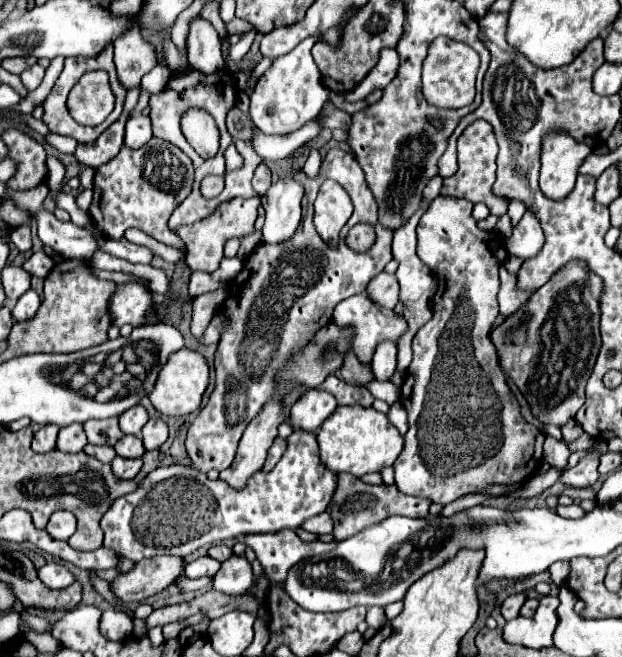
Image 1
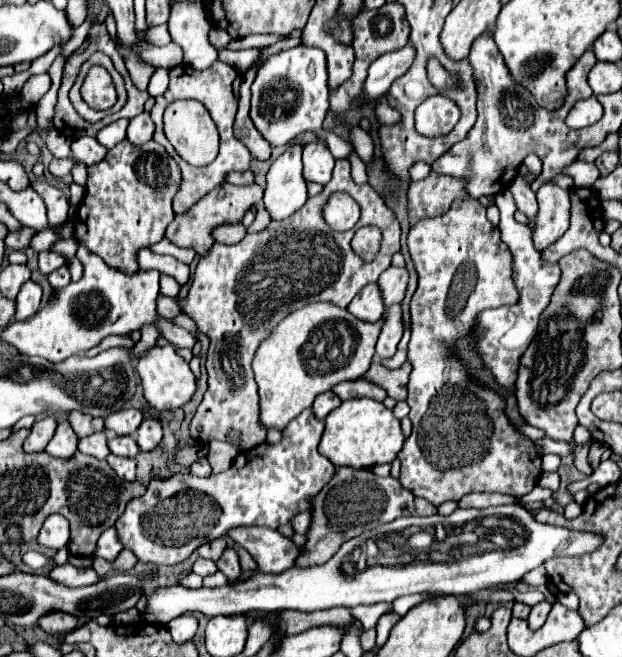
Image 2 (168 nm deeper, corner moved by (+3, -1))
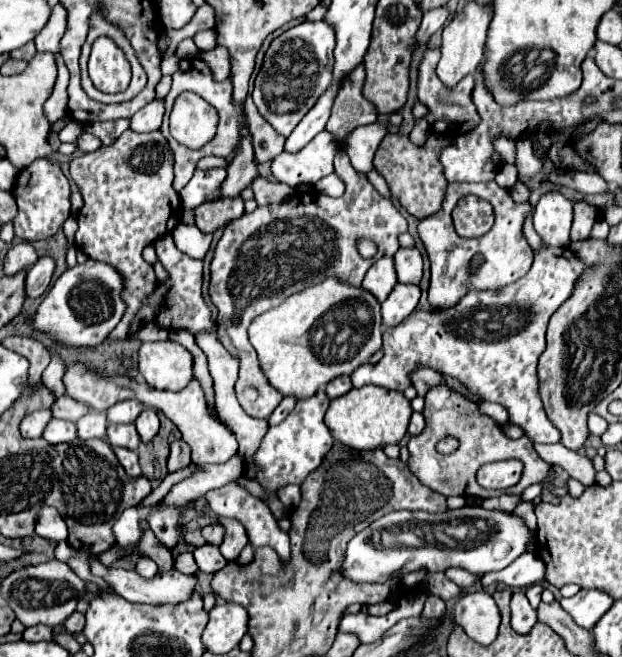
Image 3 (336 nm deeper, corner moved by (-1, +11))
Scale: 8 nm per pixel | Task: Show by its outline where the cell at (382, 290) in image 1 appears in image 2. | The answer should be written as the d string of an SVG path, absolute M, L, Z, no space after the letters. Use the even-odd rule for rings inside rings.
M389 266L389 268L379 276L379 286L381 286L381 292L383 292L385 306L399 304L399 302L405 298L407 282L409 282L409 272L407 272L405 266L403 266L403 268Z

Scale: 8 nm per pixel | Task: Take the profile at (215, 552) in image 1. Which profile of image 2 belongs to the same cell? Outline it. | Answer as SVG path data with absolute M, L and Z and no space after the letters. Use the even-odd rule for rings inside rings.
M221 538L221 540L211 540L209 544L203 544L197 552L199 552L199 556L201 556L201 558L209 558L209 560L215 560L215 562L217 562L225 548L227 548L225 538Z

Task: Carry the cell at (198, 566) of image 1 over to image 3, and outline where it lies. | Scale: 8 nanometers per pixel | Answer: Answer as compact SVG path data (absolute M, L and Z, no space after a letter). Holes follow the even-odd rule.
M203 544L203 546L195 548L193 554L195 554L195 562L197 562L197 566L199 566L201 572L213 574L213 572L221 570L227 564L227 560L219 552L219 548L213 546L213 544Z

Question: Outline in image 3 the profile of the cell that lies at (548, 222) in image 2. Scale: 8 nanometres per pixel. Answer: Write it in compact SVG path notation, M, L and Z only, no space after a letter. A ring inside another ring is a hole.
M547 192L533 210L533 226L549 246L567 246L573 222L573 202L561 192Z

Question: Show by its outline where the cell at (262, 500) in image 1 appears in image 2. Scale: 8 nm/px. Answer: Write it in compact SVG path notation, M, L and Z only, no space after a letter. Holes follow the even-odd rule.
M305 410L283 428L279 442L263 442L257 448L245 450L223 474L197 478L187 472L167 480L153 480L143 498L131 500L125 514L117 520L115 528L121 542L125 548L131 548L141 562L179 564L193 550L225 536L231 528L279 528L289 524L295 514L311 510L311 498L335 472L331 460L317 450L321 434L323 420L317 420L313 410Z

